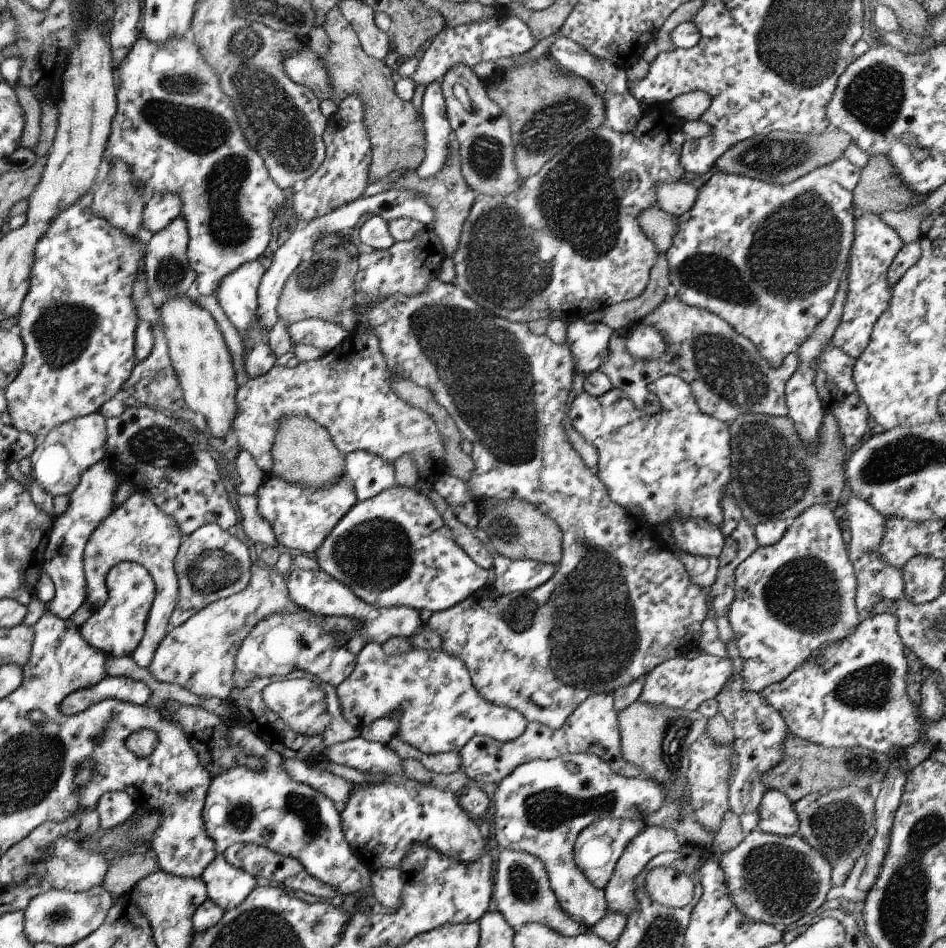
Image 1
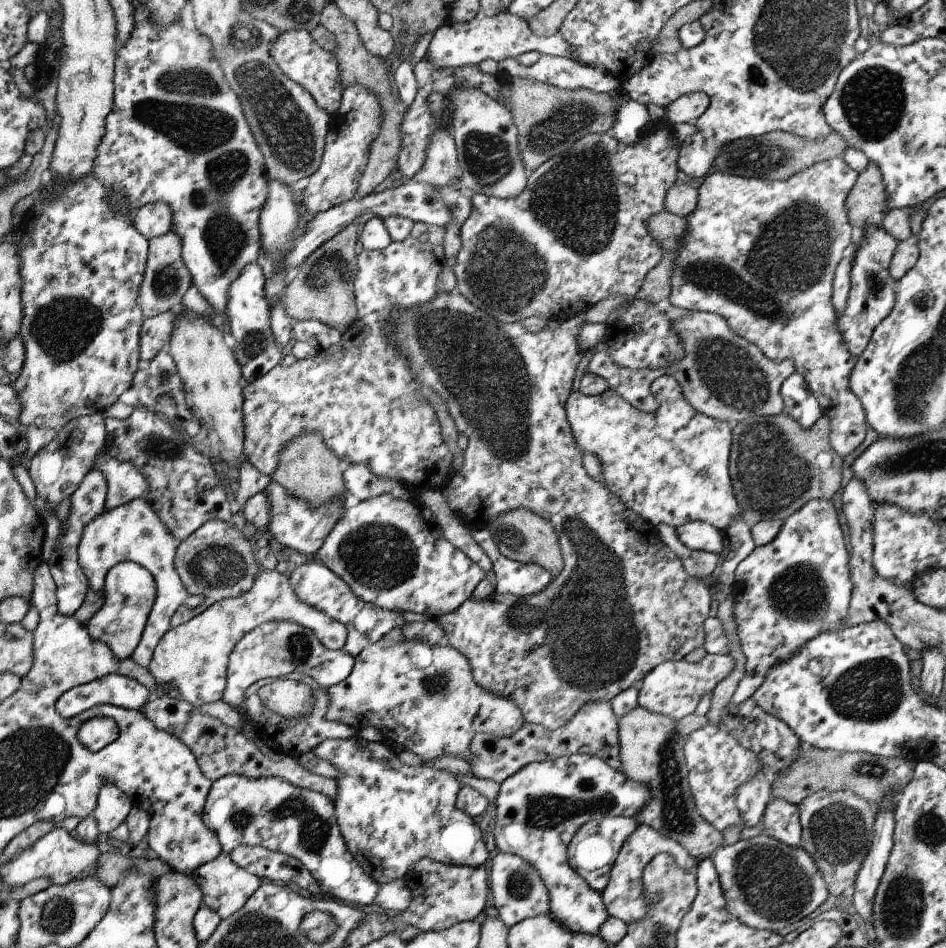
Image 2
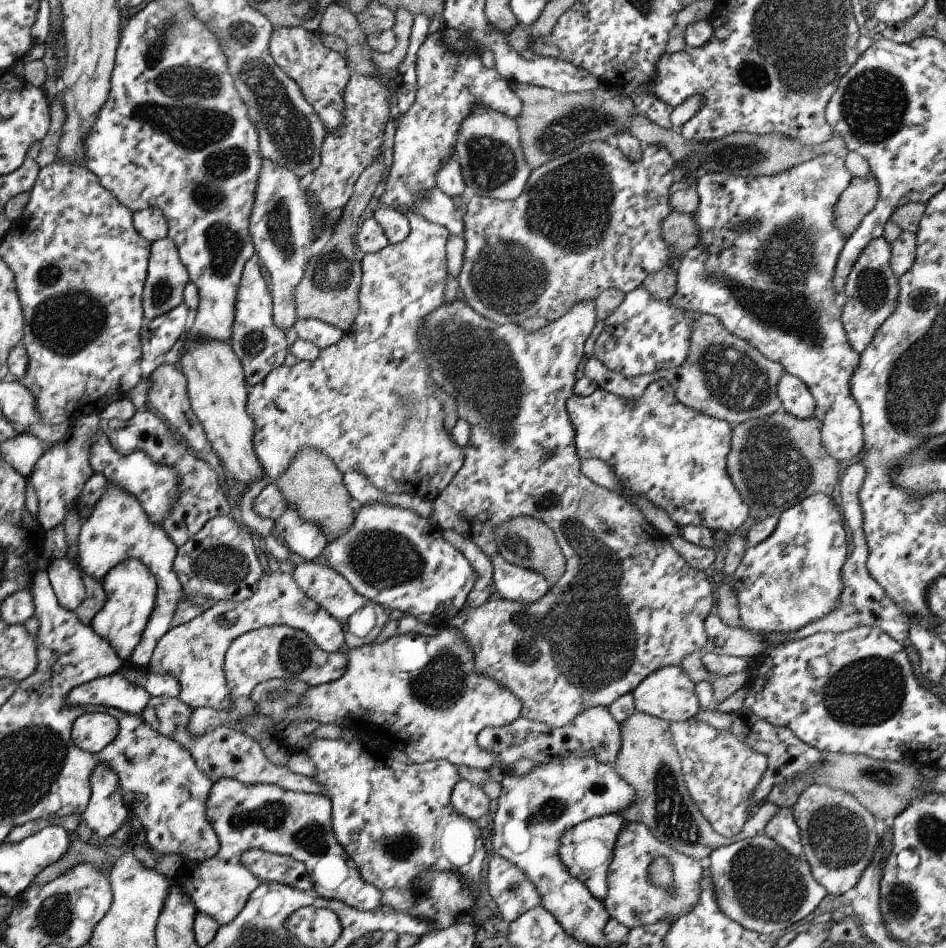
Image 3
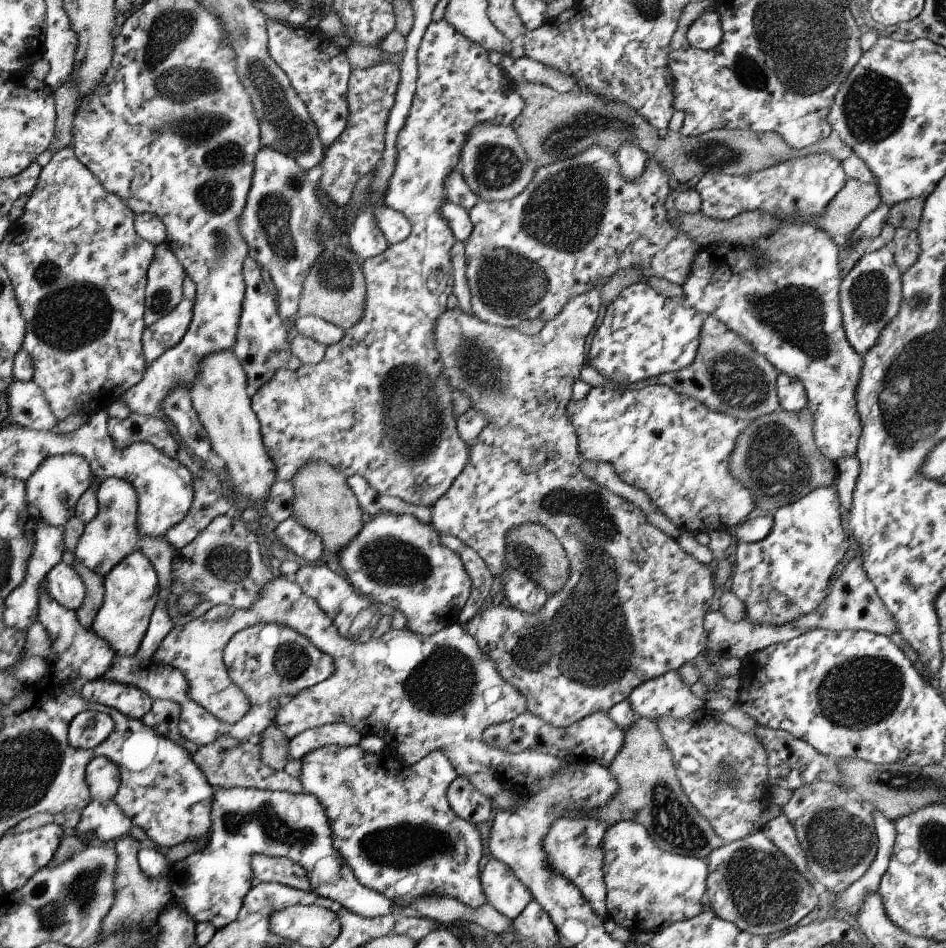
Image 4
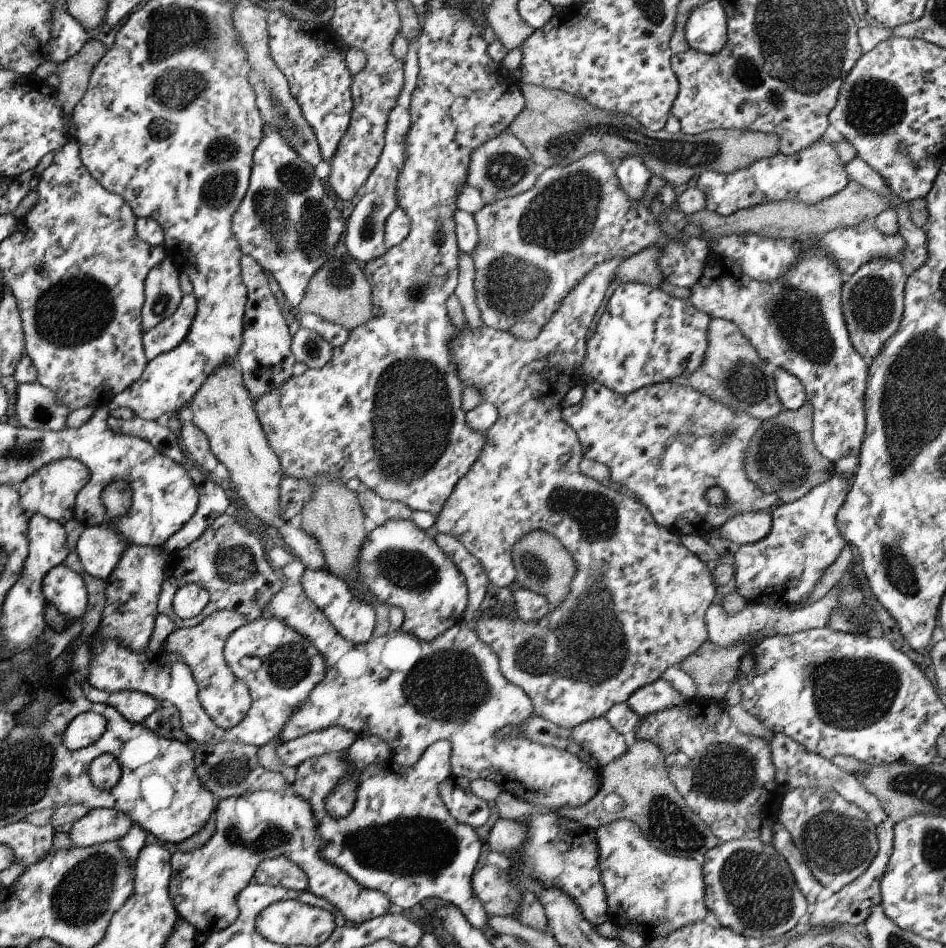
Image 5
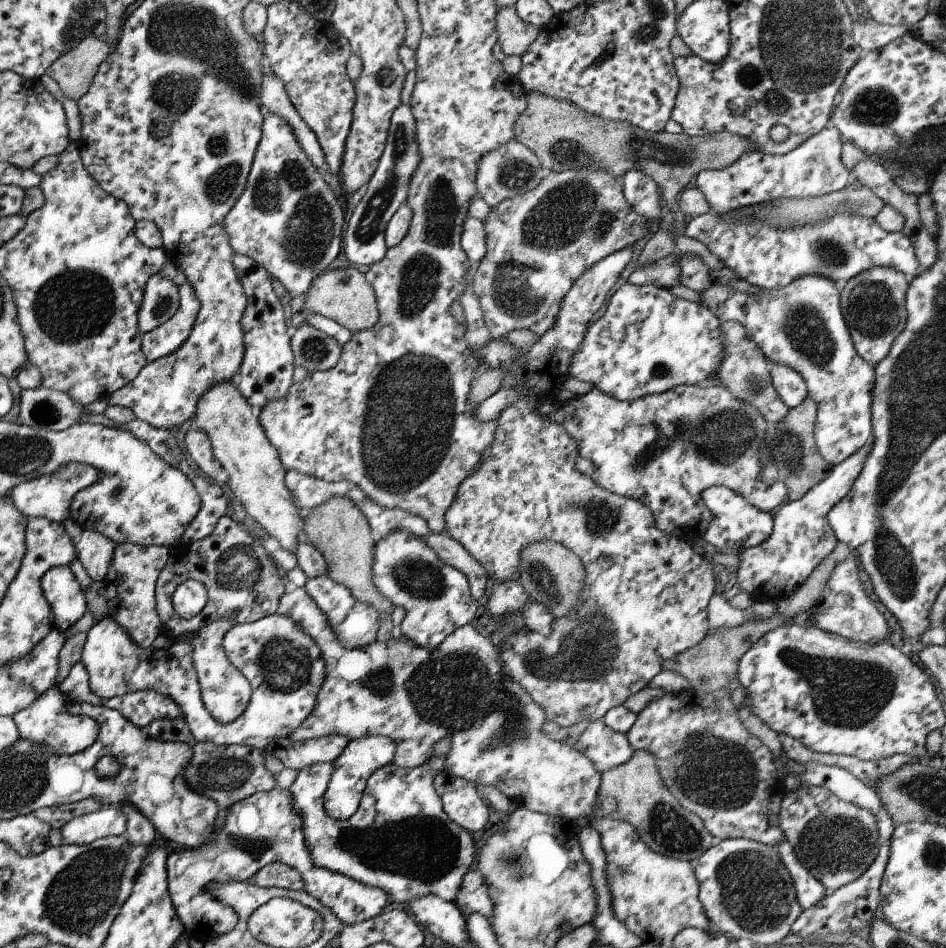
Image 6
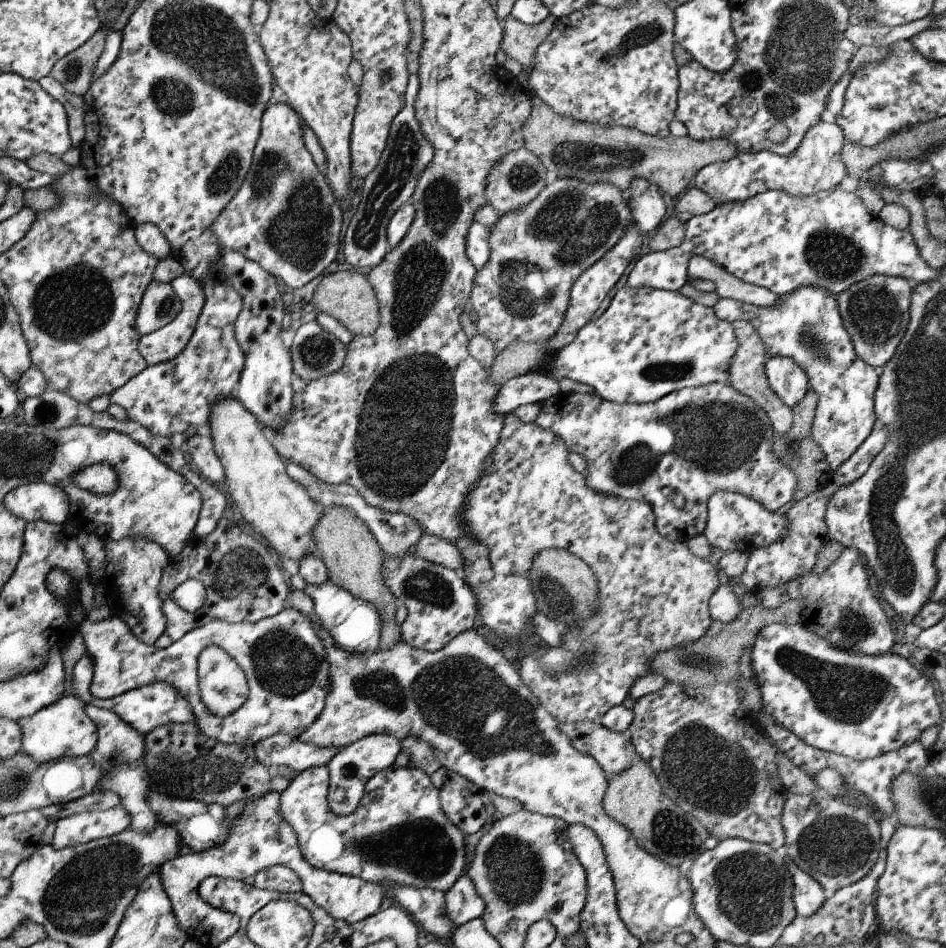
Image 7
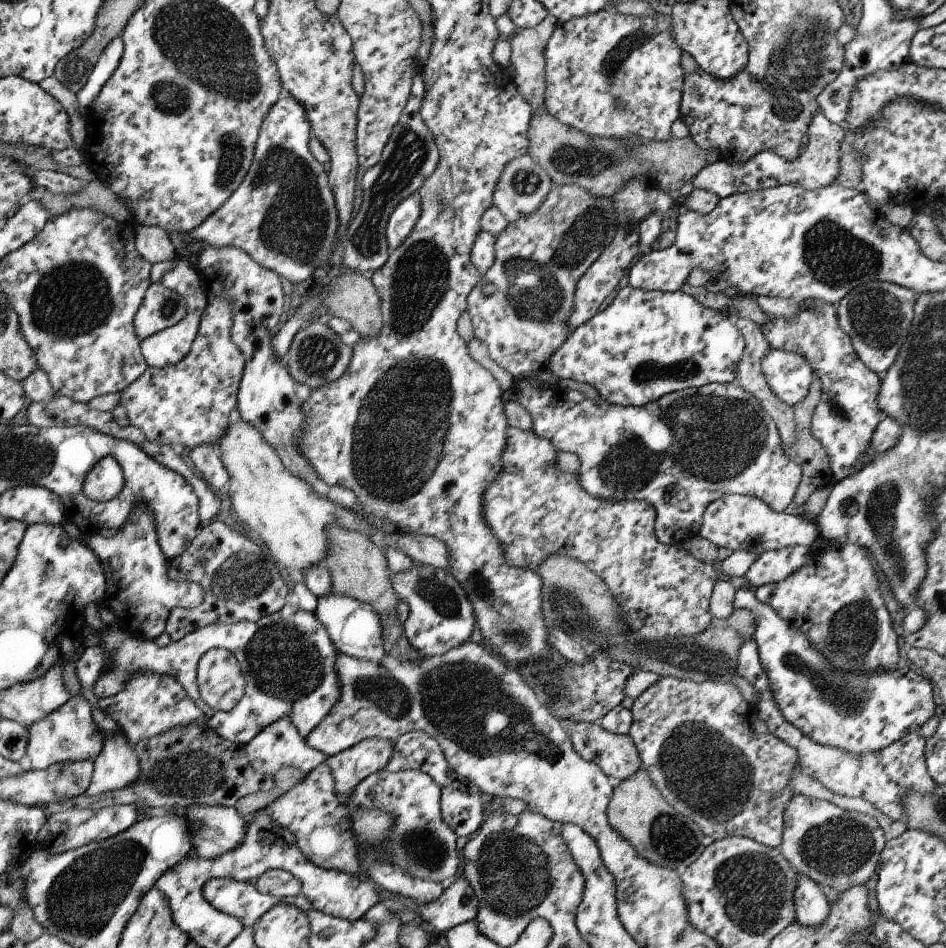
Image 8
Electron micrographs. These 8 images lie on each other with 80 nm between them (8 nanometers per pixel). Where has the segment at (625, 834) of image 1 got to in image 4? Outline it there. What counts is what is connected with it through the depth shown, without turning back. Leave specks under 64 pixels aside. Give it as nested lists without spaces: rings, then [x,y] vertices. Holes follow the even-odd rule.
[[[560,818],[552,824],[551,831],[544,836],[543,848],[546,862],[556,874],[562,874],[572,881],[586,898],[586,902],[595,910],[596,916],[606,919],[607,888],[604,882],[604,834],[610,828],[608,822],[600,822],[596,818],[570,819]]]

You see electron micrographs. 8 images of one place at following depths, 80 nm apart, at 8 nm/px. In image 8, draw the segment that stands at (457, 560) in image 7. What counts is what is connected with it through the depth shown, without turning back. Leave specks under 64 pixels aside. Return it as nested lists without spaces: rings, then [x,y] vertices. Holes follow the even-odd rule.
[[[244,419],[238,420],[235,424],[230,423],[230,430],[219,440],[217,445],[220,447],[220,458],[229,474],[228,492],[234,517],[250,526],[252,533],[261,538],[263,544],[268,546],[269,553],[273,556],[273,559],[286,570],[287,568],[294,568],[304,572],[308,567],[316,566],[320,562],[324,563],[324,560],[327,558],[327,552],[330,551],[330,538],[326,534],[327,526],[332,523],[344,527],[346,530],[366,533],[384,550],[388,547],[400,549],[412,557],[414,563],[430,565],[439,569],[446,569],[450,566],[451,552],[443,540],[432,535],[415,535],[410,533],[384,535],[381,531],[376,531],[369,525],[359,516],[359,513],[338,506],[326,497],[321,497],[311,485],[288,470],[279,453],[275,451],[271,444],[268,444],[268,441],[263,437],[259,429]]]

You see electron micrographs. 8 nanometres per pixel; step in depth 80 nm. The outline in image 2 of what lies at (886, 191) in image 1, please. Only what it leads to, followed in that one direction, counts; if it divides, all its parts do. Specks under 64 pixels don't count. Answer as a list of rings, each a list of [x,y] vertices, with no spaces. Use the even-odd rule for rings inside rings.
[[[870,161],[868,167],[858,174],[858,179],[846,198],[846,210],[850,226],[865,228],[866,220],[876,212],[888,211],[886,186],[878,164]]]

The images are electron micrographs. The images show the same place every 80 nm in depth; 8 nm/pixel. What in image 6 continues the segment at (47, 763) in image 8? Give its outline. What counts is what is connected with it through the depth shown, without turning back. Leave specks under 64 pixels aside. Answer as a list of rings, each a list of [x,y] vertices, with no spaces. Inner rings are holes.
[[[56,686],[44,695],[40,695],[30,707],[18,711],[15,723],[19,727],[20,737],[32,741],[34,744],[43,744],[49,751],[58,754],[73,755],[86,751],[99,738],[102,726],[99,720],[90,715],[72,715],[67,711],[68,697]]]

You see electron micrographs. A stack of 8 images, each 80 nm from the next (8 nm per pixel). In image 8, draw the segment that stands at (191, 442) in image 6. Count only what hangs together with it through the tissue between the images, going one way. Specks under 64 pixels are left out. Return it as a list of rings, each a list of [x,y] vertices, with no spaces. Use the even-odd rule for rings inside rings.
[[[204,443],[203,446],[188,450],[196,472],[203,476],[213,491],[222,490],[229,483],[229,474],[220,458],[219,450],[216,443]]]

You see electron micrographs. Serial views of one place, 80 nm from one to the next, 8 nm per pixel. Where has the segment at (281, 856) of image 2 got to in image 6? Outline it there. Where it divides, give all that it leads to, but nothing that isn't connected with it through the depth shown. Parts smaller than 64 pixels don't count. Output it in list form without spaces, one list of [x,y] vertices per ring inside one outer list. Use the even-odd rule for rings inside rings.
[[[273,862],[263,866],[256,874],[259,887],[278,887],[291,891],[302,891],[305,884],[300,872],[283,862]]]

